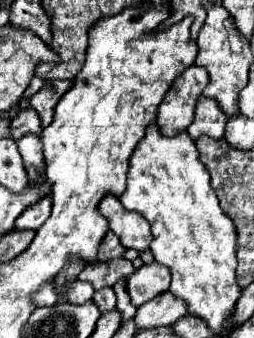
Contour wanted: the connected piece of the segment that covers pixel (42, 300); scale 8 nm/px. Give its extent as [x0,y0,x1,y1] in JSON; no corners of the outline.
[34,284,56,306]

